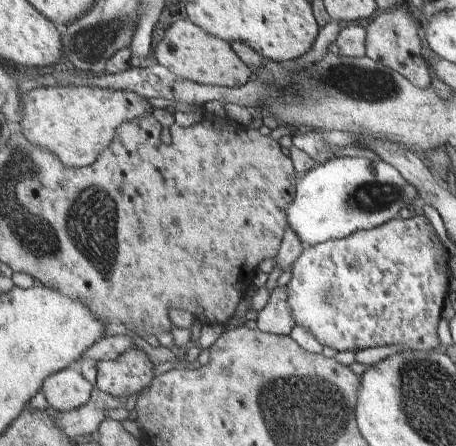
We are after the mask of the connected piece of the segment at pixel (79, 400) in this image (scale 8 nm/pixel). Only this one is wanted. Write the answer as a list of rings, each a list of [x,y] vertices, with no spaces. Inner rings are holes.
[[[79,366],[61,370],[45,380],[42,392],[49,405],[60,411],[71,411],[91,401],[95,384],[84,375]]]

